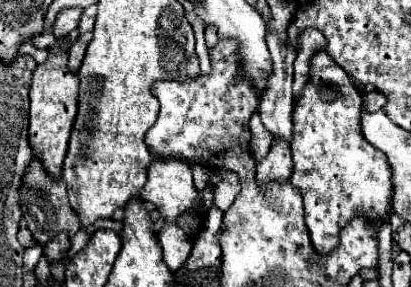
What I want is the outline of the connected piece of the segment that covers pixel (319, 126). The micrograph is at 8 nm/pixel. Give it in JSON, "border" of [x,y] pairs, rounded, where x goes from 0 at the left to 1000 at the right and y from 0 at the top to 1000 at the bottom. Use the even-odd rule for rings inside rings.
{"border":[[[774,178],[759,199],[754,282],[715,366],[710,394],[715,470],[706,491],[715,547],[715,596],[706,638],[735,672],[740,735],[745,735],[740,763],[769,882],[803,882],[808,868],[818,868],[832,791],[847,784],[861,756],[886,749],[891,770],[900,770],[915,791],[929,791],[934,756],[954,749],[949,686],[959,679],[959,638],[954,638],[949,568],[939,561],[939,540],[910,505],[900,505],[881,470],[876,380],[881,380],[881,338],[861,282],[847,268],[842,247],[827,240],[827,226],[813,226],[813,213],[798,199],[793,178]]]}

